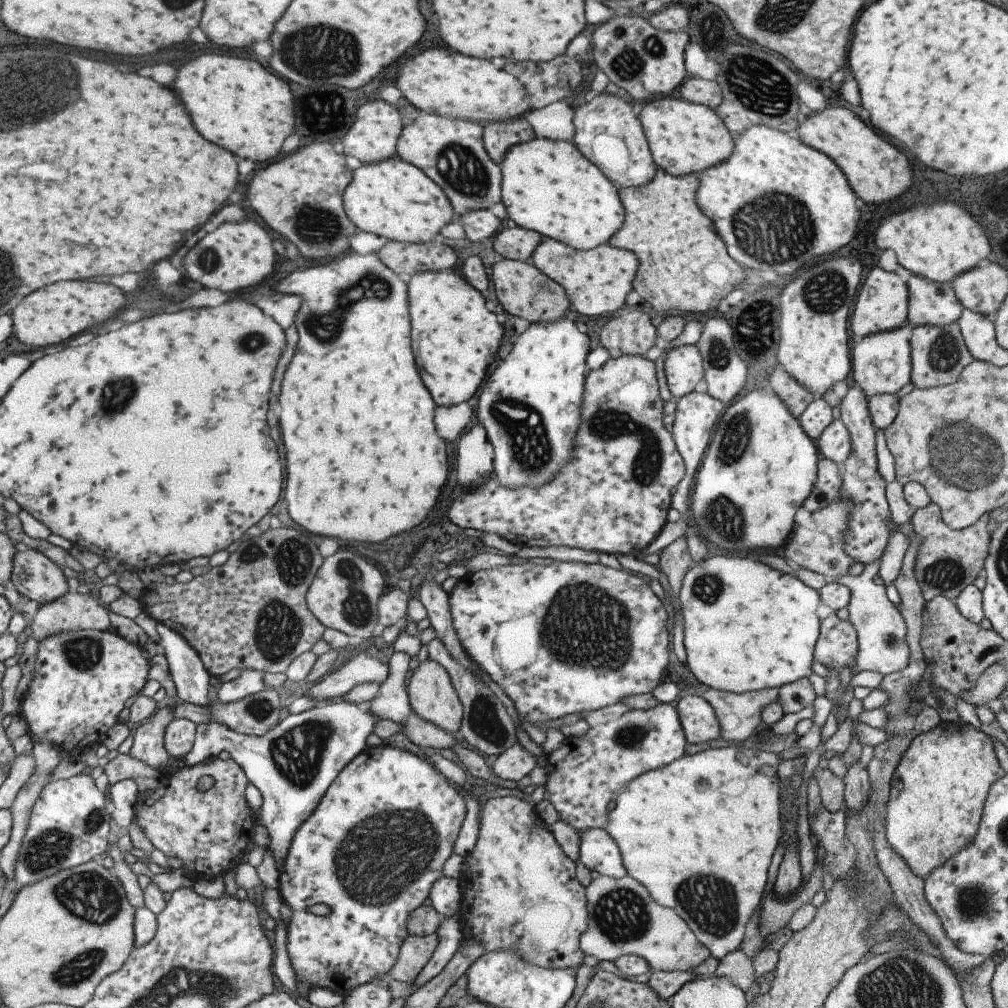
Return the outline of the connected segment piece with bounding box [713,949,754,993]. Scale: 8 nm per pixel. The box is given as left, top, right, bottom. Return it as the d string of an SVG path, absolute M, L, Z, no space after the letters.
M736 949L719 959L713 975L731 980L733 984L737 984L737 988L741 988L741 991L745 993L753 984L753 973L752 960L745 956L740 949Z

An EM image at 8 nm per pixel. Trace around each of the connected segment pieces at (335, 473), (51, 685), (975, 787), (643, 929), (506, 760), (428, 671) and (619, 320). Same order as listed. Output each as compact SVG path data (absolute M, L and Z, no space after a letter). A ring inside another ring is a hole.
M349 251L345 256L337 256L339 260L327 262L323 266L313 266L305 270L295 270L287 278L283 278L277 284L277 290L283 294L299 294L301 296L301 306L297 312L297 348L295 356L291 358L291 364L283 376L281 392L279 392L279 430L281 430L281 442L285 448L285 486L283 486L283 496L287 504L287 514L289 518L299 524L303 530L317 534L317 536L331 536L343 542L367 542L367 544L377 544L387 540L393 534L407 532L415 528L427 512L433 508L437 502L437 496L441 492L441 486L445 484L445 474L447 474L447 450L445 442L437 438L435 428L433 428L433 400L429 398L425 386L419 380L419 374L415 370L413 362L413 352L409 348L409 316L407 316L407 294L405 294L405 280L389 270L377 257L376 254L360 255ZM359 288L359 298L351 304L347 304L347 294L355 296Z
M73 630L57 632L38 642L33 678L20 701L20 712L27 720L31 736L36 740L51 740L58 748L81 748L87 744L104 743L109 730L119 723L119 714L127 700L141 693L147 680L149 664L141 656L141 649L115 630Z
M958 720L952 721L940 721L933 729L924 731L915 736L905 750L903 750L902 758L897 764L897 767L892 773L890 782L890 788L888 791L887 805L885 806L884 815L884 832L887 844L889 844L891 850L903 860L906 868L917 877L924 879L929 875L929 872L933 871L933 868L939 868L941 864L945 863L945 860L949 859L949 856L955 856L959 850L965 848L977 831L979 820L982 814L982 809L989 791L989 788L993 785L995 780L999 780L1003 776L1004 772L999 767L995 752L993 750L993 742L991 738L984 735L977 730L969 727L967 724Z
M599 875L585 888L586 912L588 924L586 932L581 932L577 944L585 956L593 957L599 961L615 961L622 955L636 955L645 960L652 971L687 971L699 966L710 953L699 944L693 932L687 928L685 922L669 908L657 904L645 890L645 886L630 878L609 878Z
M515 743L501 752L491 764L491 772L501 780L520 783L537 766L537 756L527 752L521 744Z
M425 657L425 660L409 676L406 694L411 711L417 714L421 720L427 720L433 726L437 726L449 734L458 731L462 720L462 705L455 690L453 690L453 684L451 684L445 668L441 664Z
M639 308L627 310L613 316L601 327L599 345L609 353L611 359L620 355L643 354L655 344L655 321Z

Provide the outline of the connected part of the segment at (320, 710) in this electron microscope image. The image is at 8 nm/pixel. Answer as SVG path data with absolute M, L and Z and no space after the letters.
M345 700L323 703L290 715L263 736L237 734L217 720L207 720L196 725L192 751L181 760L186 766L195 766L217 757L222 750L229 754L260 793L259 826L266 829L269 838L266 851L271 852L275 868L281 870L297 828L313 814L341 768L366 749L367 736L377 720L381 720L369 709L360 710L357 706L358 703Z

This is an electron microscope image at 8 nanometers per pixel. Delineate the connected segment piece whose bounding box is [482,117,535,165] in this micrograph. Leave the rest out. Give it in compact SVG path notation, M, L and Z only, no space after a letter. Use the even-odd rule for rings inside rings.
M523 117L502 123L488 123L482 127L484 149L489 158L498 165L509 147L529 142L533 138L533 129Z

